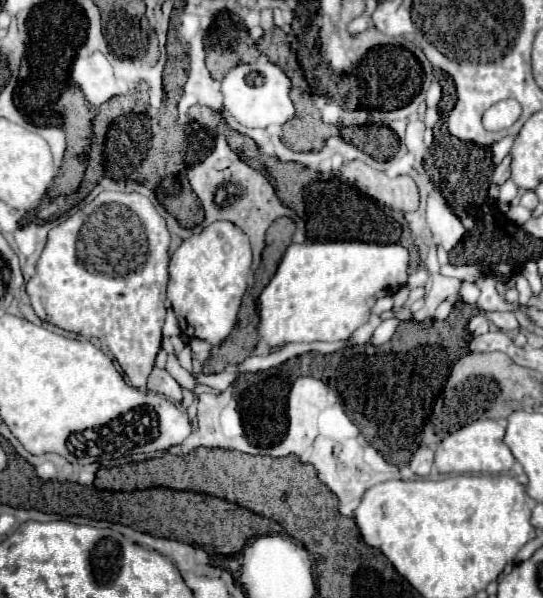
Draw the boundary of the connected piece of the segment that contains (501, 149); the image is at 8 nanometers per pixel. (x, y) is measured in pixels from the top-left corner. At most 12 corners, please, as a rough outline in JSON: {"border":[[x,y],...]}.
{"border":[[506,135],[492,145],[496,165],[510,153],[516,135]]}

